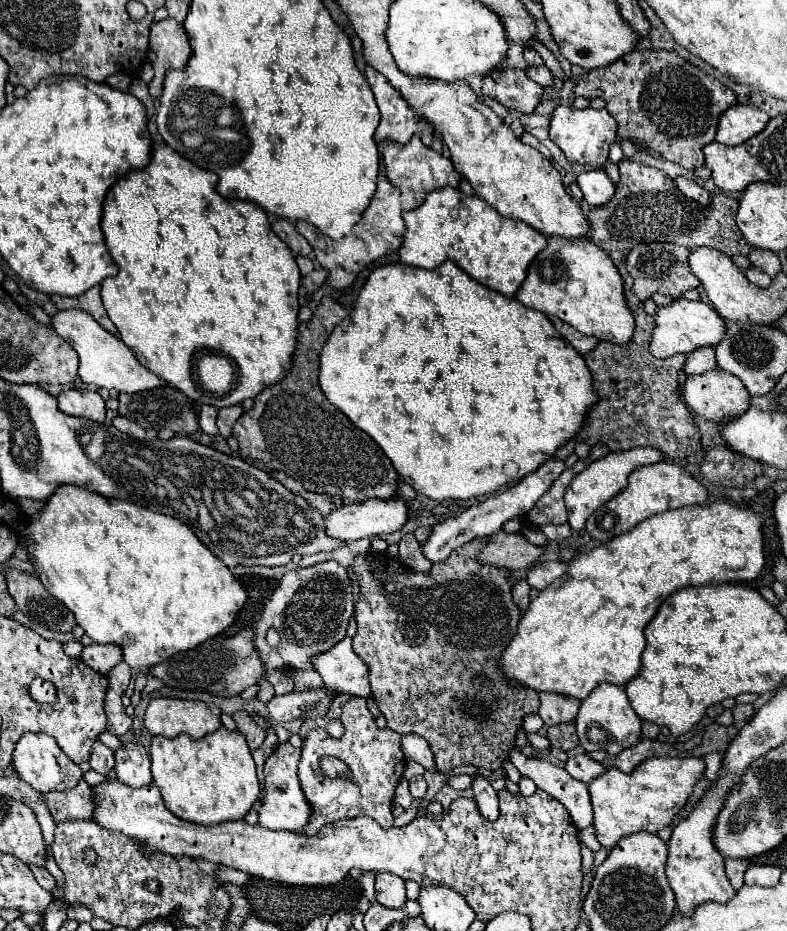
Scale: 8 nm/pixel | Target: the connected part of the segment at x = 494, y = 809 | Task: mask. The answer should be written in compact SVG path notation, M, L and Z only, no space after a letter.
M472 776L472 790L474 790L474 800L480 808L480 812L484 814L484 818L488 820L496 820L498 818L498 796L492 790L490 782L484 776Z

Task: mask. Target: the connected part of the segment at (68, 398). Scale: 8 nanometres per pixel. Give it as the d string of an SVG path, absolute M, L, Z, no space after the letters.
M66 388L58 396L58 406L62 412L66 412L70 416L88 418L94 422L104 422L104 418L106 418L104 400L98 392Z

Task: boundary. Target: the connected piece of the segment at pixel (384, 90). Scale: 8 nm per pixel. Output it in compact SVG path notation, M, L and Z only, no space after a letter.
M366 66L366 80L374 92L374 98L378 102L382 120L374 134L376 142L382 142L386 138L406 144L412 136L418 136L426 146L430 146L434 130L426 124L424 118L414 114L408 104L400 98L400 94L386 82L386 78L374 70L372 66Z

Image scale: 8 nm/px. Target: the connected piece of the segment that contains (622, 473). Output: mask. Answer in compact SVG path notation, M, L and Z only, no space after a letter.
M632 448L628 452L610 452L608 456L590 462L568 486L566 494L564 494L564 502L568 508L568 524L572 526L572 530L580 532L584 530L584 522L586 518L600 508L602 504L606 504L608 500L612 500L616 494L620 494L626 488L626 478L630 476L630 472L634 472L640 466L648 466L648 464L656 464L664 460L662 454L656 448Z

